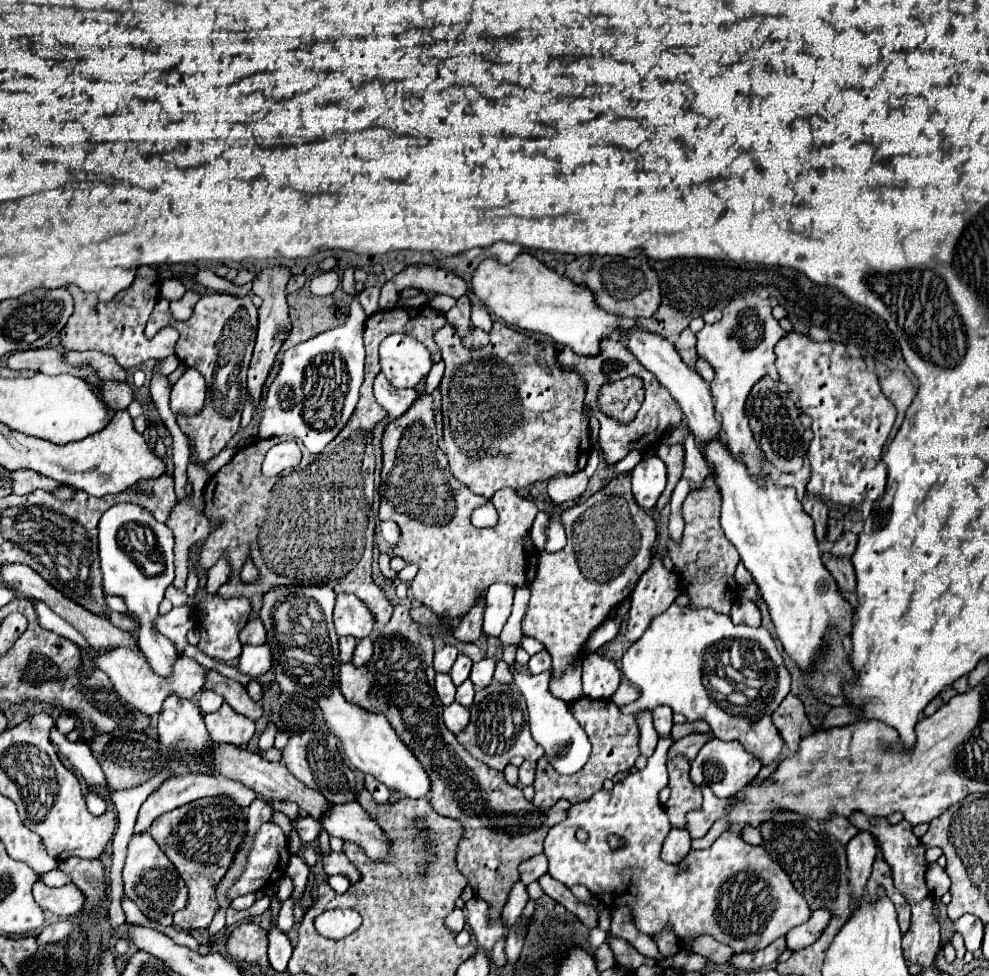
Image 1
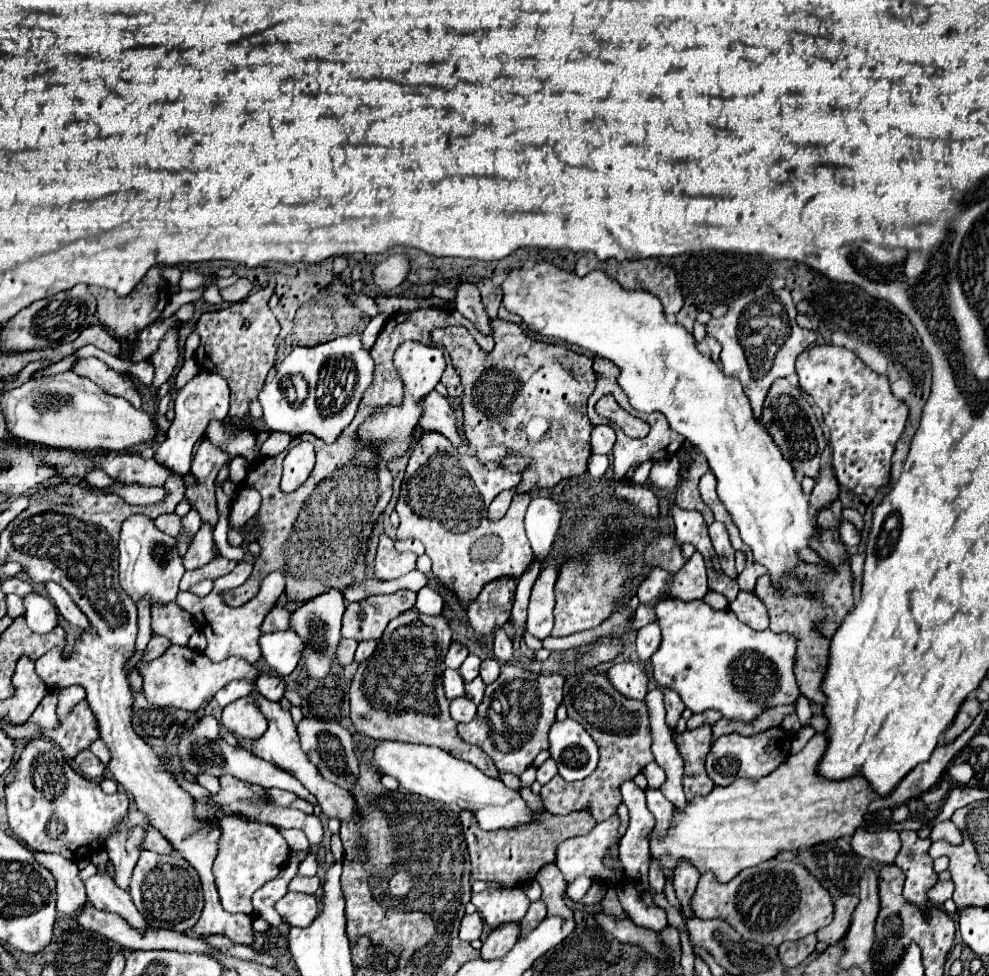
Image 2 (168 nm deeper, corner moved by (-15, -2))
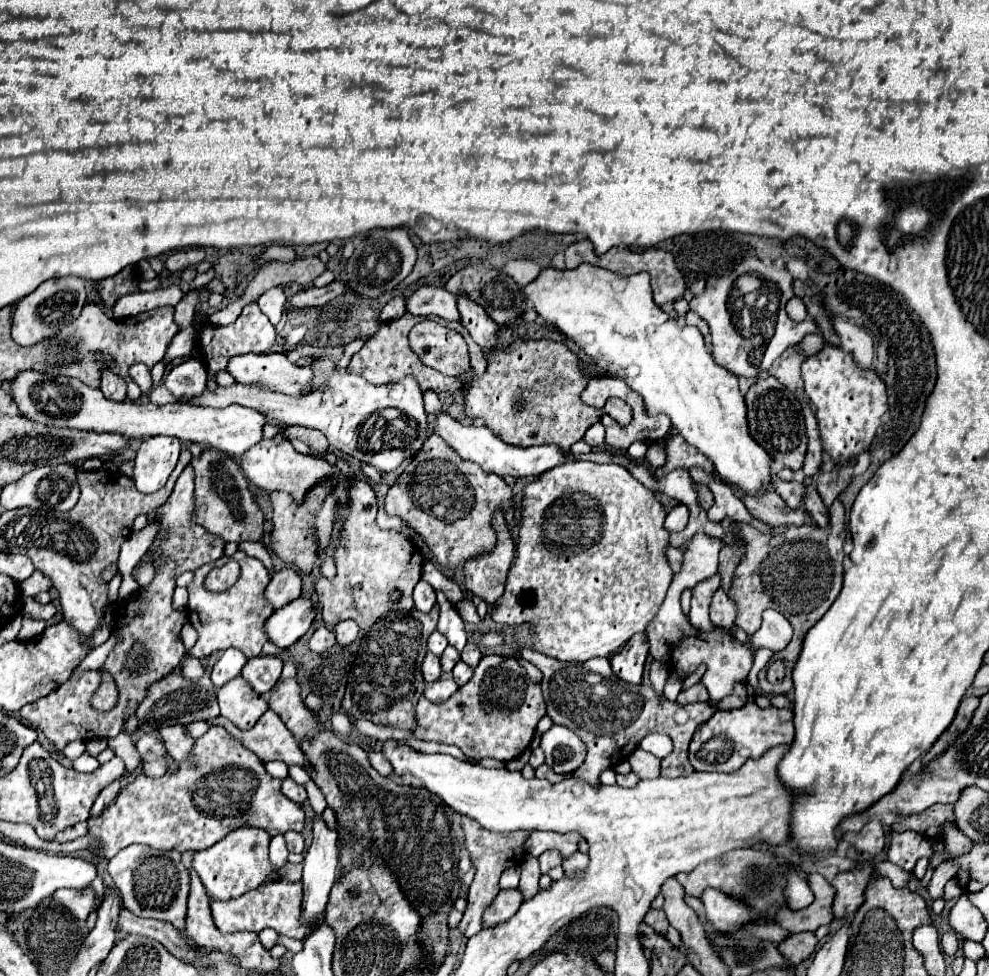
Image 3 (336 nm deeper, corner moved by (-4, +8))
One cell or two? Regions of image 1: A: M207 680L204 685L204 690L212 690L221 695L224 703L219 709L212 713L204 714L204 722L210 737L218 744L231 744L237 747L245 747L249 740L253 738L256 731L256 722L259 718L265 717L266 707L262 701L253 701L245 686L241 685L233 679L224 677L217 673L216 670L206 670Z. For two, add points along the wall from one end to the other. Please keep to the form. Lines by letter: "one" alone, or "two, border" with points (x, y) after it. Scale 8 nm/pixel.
A: two, border (224, 702), (236, 712), (248, 716), (255, 722)

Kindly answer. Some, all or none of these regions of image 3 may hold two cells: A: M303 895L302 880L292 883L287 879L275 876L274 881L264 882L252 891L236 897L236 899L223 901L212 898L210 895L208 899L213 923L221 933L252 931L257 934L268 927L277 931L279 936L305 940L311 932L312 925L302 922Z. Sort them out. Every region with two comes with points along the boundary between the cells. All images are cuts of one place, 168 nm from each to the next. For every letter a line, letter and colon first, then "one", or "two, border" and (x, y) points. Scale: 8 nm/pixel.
A: one

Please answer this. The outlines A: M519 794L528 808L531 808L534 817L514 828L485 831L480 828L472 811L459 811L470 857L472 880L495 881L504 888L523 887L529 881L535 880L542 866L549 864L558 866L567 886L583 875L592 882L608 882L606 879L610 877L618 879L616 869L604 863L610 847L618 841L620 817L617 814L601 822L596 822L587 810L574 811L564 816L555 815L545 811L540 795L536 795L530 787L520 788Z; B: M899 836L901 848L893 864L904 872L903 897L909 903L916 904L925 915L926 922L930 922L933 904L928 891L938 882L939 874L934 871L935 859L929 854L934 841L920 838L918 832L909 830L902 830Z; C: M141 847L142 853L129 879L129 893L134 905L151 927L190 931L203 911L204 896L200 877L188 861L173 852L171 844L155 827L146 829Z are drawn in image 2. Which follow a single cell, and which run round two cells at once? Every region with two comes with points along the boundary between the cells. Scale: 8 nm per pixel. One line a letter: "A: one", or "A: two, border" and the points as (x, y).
A: two, border (597, 822), (587, 833), (571, 836), (564, 840), (556, 848), (555, 864)
B: one
C: two, border (143, 850), (148, 849), (166, 854), (173, 852)

